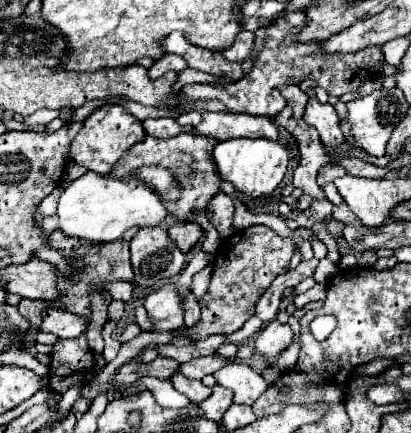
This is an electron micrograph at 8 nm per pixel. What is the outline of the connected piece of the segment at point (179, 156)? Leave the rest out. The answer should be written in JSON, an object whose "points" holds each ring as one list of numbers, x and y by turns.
{"points":[[180,133,176,137,170,137,170,139,156,139,156,137,146,137,142,143,134,145,128,153,122,155,122,159,114,165,112,173,108,177,116,177,116,179,128,179,132,175,134,169,142,167,142,165,162,165,162,167,168,167,174,177,180,181,180,185,184,187,182,191,182,197,174,203,168,205,168,211,182,219,182,221,188,221,188,219,194,219,194,213,196,209,204,209,208,205,208,201,218,195,220,191,220,175,216,173,216,165,214,165,214,157,212,157,212,149,214,145,218,143,218,139,212,139,212,137,204,137,204,135,194,135,194,145,192,145,192,135,190,133]]}

